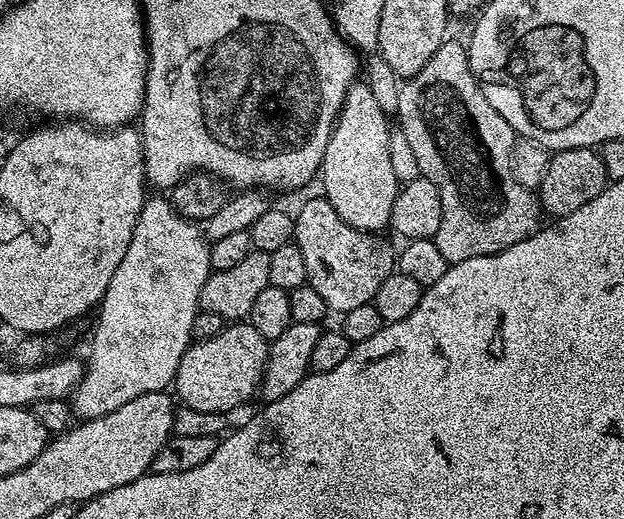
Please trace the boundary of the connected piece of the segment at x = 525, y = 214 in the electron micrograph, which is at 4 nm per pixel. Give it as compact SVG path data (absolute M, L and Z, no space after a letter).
M445 40L438 52L426 60L426 68L401 85L395 114L419 173L438 188L441 196L441 224L434 241L438 244L438 252L446 256L449 264L502 252L518 244L518 240L526 240L542 226L537 195L514 180L512 157L518 135L502 116L498 116L498 112L494 112L490 100L486 100L480 82L470 68L467 45L463 41L452 41Z

